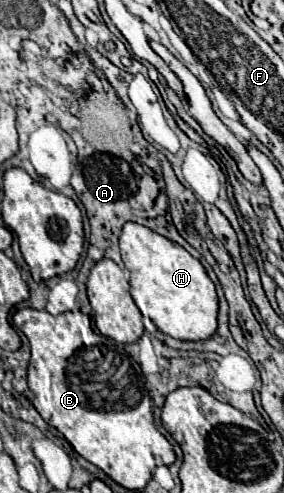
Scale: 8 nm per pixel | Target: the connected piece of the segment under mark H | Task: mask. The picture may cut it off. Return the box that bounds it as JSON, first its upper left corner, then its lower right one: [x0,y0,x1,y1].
[120,223,218,341]

